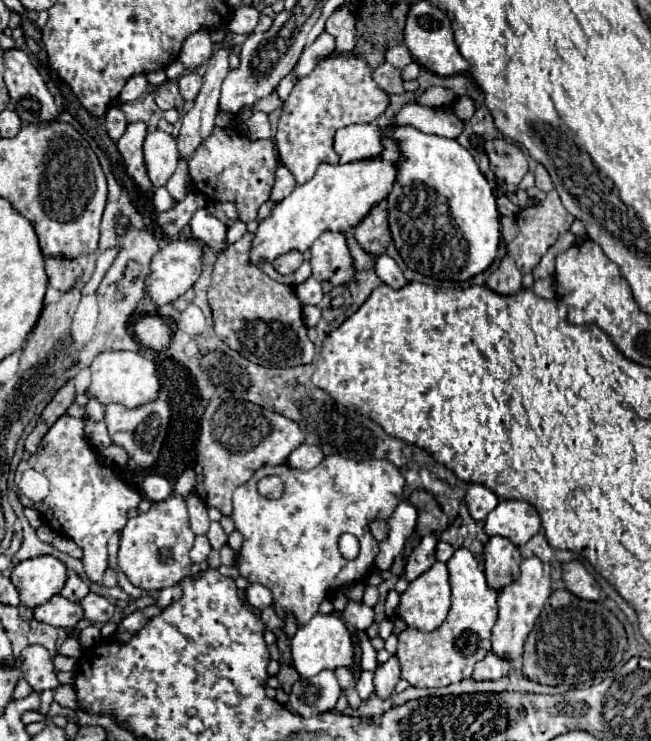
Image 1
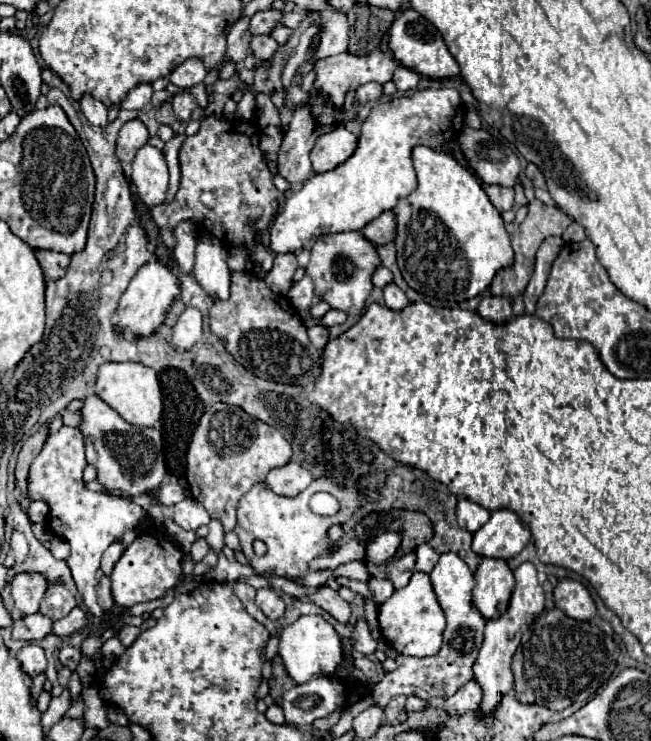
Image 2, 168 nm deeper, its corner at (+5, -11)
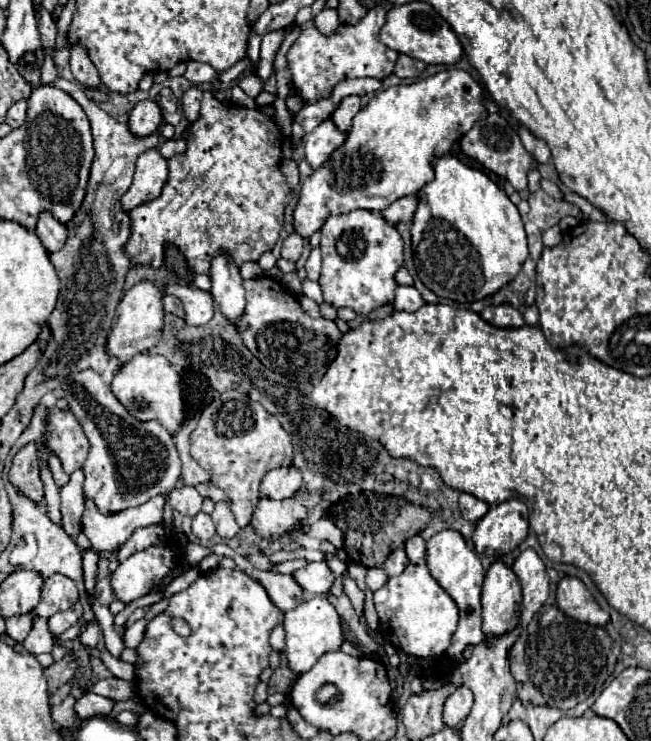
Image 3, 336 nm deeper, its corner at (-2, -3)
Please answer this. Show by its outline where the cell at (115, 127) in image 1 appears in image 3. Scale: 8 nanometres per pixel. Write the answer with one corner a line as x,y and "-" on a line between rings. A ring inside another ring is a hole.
73,43
73,45
69,47
69,53
71,53
69,65
71,65
73,77
75,77
79,83
83,83
85,87
95,89
95,87
101,83
101,79
99,79
99,73
97,73
97,69
95,69
95,65
91,63
91,59
89,59
89,55
87,55
85,45

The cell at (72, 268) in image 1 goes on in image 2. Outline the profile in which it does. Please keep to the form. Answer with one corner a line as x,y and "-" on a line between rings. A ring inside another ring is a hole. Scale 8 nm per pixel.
36,251
36,257
38,257
38,263
48,281
56,281
66,275
68,265
70,265
68,255
60,255
56,251

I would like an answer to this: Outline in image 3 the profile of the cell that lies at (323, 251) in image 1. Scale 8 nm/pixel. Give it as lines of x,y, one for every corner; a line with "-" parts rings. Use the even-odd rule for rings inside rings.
355,209
345,215
329,217
321,227
321,251
323,269
319,285
325,303
331,303
337,309
349,307
363,317
373,309
393,303
397,289
395,273
405,265
403,237
381,213

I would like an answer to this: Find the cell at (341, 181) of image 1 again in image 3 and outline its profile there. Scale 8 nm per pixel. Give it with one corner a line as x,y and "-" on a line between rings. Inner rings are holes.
447,69
439,71
435,75
429,75
425,79
419,79
415,83
407,85
395,85
385,89
383,93
377,93
355,117
353,125
347,131
345,143
335,149
329,157
329,161
313,171
303,183
297,207
293,211
295,215
295,231
301,237
311,237
315,231
319,231
329,215
341,215
349,213
353,209
369,209
369,211
383,211
387,205
391,205
395,199
401,199
405,195
415,195
421,187
425,187
429,181
435,179
433,161
445,153
449,153
453,141
461,139
477,121
487,117
487,109
481,103
483,89
479,83
471,77
469,71
463,69
-
357,157
365,157
365,167
361,169

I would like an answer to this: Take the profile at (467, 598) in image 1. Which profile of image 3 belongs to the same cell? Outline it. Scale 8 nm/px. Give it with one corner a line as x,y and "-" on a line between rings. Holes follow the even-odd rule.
453,529
439,531
427,539
425,561
427,561
427,567
433,575
433,579
455,599
455,603
459,607
459,625
453,635
453,643
447,651
447,657
449,657
451,665
463,663
465,661
461,655
463,649
469,643
477,645
483,641
483,631
481,631
481,587
483,587
483,579
485,579
483,565
481,565
477,553
473,549
469,549
463,535

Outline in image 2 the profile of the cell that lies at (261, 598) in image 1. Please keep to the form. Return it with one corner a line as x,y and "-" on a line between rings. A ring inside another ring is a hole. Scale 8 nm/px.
258,589
256,591
256,605
268,619
278,619
284,615
284,601
274,589

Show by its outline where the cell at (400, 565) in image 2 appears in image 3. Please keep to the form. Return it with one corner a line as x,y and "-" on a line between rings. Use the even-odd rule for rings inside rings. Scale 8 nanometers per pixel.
395,549
395,551
389,553
389,557
387,557
385,565
383,565
383,571
387,573
387,577
395,577
395,575
399,575
407,565
409,565
409,559
407,559
405,551
403,551
403,549

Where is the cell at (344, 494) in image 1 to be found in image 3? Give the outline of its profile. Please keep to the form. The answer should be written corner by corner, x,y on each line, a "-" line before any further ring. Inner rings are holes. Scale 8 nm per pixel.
319,493
295,495
283,501
259,499
257,509
253,511
251,525
261,537
269,537
269,539
285,533
287,529
295,531
295,523
303,525
307,509
311,509
315,503
319,503

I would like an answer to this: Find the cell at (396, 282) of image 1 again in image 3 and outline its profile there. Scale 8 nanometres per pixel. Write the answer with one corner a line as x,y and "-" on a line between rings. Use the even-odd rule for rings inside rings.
397,287
395,295
395,311
417,311
425,305
421,293
415,287

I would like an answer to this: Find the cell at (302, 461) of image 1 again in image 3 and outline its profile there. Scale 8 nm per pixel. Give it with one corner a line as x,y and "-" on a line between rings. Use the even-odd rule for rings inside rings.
293,465
271,469
259,485
259,497
287,499
297,493
299,485
301,485
301,475

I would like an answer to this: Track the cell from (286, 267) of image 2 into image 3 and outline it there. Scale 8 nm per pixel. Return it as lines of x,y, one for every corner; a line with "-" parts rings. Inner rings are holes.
291,233
285,241
283,241
283,249
281,249
281,257
295,263
301,257
303,251
303,237
299,233

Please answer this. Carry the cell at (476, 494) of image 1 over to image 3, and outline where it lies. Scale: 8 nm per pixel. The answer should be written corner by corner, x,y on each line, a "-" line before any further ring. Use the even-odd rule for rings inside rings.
461,493
459,495
459,511
461,511
463,519
475,523
489,511
489,505
485,501
469,495
469,493

